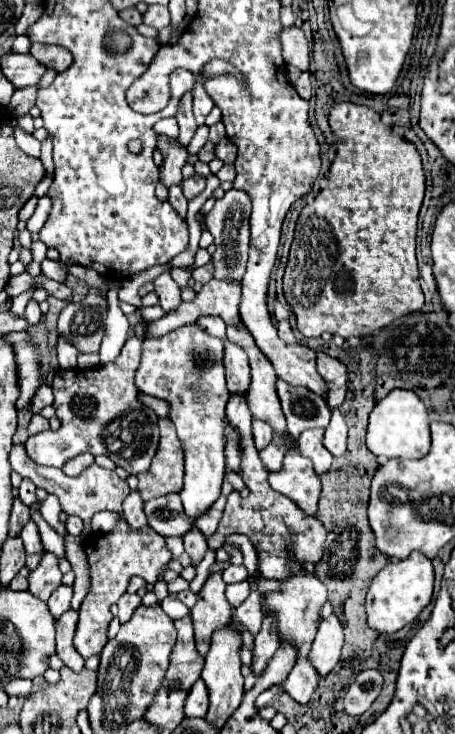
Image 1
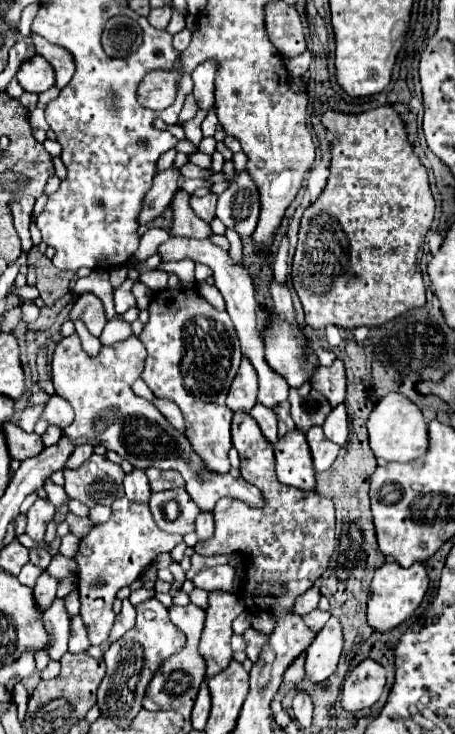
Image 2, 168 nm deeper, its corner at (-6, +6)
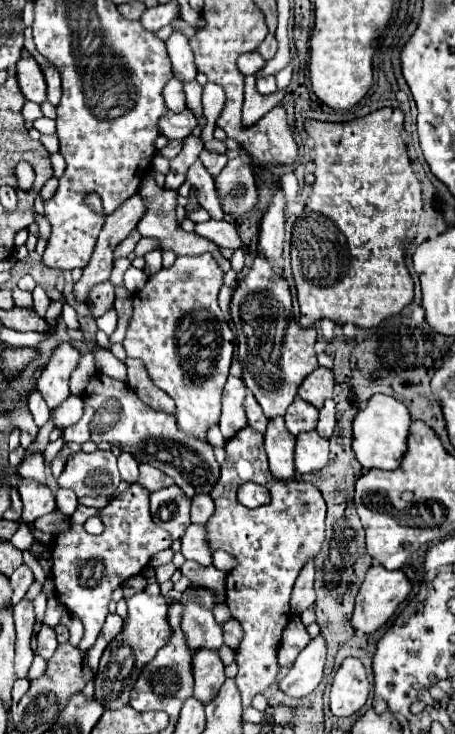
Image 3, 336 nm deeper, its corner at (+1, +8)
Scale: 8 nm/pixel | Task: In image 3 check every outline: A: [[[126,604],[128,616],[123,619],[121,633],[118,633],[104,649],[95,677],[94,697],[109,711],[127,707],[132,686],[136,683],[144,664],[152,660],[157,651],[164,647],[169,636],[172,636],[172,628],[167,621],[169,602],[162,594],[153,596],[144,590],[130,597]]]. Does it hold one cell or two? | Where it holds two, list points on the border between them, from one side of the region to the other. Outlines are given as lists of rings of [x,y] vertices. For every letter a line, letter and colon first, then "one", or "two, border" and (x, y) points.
A: one

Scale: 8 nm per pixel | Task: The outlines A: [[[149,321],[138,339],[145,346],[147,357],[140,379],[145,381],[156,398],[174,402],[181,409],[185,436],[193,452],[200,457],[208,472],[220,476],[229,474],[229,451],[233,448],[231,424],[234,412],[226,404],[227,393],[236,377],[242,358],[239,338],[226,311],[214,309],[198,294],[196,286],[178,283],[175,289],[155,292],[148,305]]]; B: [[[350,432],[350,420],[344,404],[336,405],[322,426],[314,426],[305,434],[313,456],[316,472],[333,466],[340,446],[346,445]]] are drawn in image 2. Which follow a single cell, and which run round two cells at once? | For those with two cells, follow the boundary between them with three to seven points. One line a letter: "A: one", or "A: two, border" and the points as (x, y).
A: one
B: two, border (322, 426), (323, 433), (340, 445)

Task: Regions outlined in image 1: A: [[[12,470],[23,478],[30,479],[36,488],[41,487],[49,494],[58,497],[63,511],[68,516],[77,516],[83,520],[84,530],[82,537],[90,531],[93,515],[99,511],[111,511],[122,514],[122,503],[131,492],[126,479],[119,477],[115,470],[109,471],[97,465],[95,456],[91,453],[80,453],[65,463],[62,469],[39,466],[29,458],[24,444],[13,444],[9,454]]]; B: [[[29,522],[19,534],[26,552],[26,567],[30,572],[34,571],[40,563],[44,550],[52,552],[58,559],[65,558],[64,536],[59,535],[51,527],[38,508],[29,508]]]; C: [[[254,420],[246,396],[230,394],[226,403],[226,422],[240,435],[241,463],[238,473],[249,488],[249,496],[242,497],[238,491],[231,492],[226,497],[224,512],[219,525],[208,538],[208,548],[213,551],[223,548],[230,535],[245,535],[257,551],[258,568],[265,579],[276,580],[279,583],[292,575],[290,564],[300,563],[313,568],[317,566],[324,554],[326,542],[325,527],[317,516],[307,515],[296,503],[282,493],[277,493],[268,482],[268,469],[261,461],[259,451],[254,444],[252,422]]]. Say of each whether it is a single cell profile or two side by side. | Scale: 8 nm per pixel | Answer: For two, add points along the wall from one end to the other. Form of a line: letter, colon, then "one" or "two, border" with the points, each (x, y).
A: two, border (93, 463), (89, 464), (76, 476), (70, 476), (62, 469)
B: two, border (30, 517), (36, 525), (44, 549)
C: one

